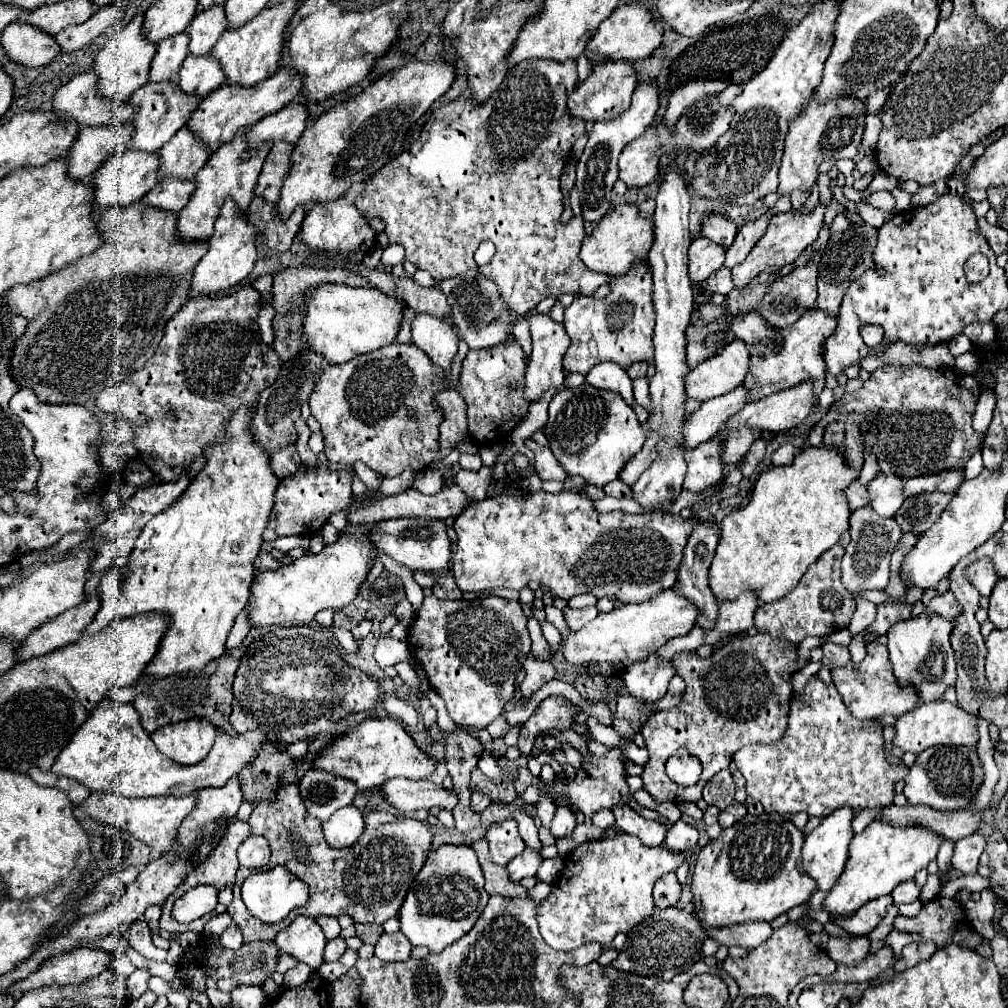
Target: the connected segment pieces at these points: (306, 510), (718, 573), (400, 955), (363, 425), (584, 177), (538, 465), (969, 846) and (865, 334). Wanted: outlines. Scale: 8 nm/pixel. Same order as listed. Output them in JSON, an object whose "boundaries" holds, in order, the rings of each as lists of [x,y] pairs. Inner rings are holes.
{"boundaries":[[[[301,467],[295,475],[283,479],[275,493],[275,531],[277,535],[315,535],[333,513],[343,511],[351,501],[351,475],[347,471],[329,471],[319,467]]],[[[805,445],[795,455],[789,467],[773,467],[765,471],[753,489],[747,507],[729,513],[721,521],[721,539],[715,551],[715,559],[709,569],[709,583],[719,603],[733,601],[743,591],[757,591],[761,603],[771,603],[787,595],[803,577],[807,567],[829,547],[833,547],[841,535],[849,529],[849,501],[845,497],[845,487],[859,479],[859,471],[847,465],[845,453],[837,445],[819,447]]],[[[383,933],[375,945],[375,957],[379,957],[381,961],[407,961],[409,953],[411,943],[403,933]]],[[[391,343],[379,351],[355,357],[343,365],[327,365],[319,377],[319,387],[309,399],[313,417],[321,423],[321,433],[325,441],[325,455],[329,463],[349,463],[363,461],[373,471],[383,477],[401,475],[405,469],[423,471],[439,455],[439,423],[443,421],[443,411],[435,401],[435,393],[445,389],[445,373],[437,367],[417,345],[413,343]],[[413,409],[417,419],[407,411]]],[[[637,81],[637,87],[633,91],[633,101],[627,111],[623,111],[619,117],[611,121],[595,121],[589,133],[589,141],[585,145],[585,151],[577,163],[577,189],[579,199],[583,207],[583,219],[587,221],[599,221],[611,207],[611,189],[617,181],[617,159],[623,151],[623,147],[631,141],[643,135],[645,127],[653,123],[655,113],[659,109],[659,85],[655,81]]],[[[527,441],[529,449],[535,453],[535,473],[541,477],[541,481],[553,479],[553,481],[565,481],[569,479],[567,471],[561,467],[561,463],[555,459],[553,451],[547,445],[537,445],[535,441]]],[[[973,833],[965,839],[959,839],[955,843],[955,853],[953,853],[953,867],[963,871],[963,873],[975,873],[979,865],[979,857],[985,849],[985,837],[981,833]]],[[[862,325],[860,329],[863,341],[869,348],[874,348],[881,343],[883,339],[883,329],[877,325]]]]}

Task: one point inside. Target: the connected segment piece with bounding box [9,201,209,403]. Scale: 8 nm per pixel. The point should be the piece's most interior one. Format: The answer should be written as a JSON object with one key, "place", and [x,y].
{"place":[91,325]}

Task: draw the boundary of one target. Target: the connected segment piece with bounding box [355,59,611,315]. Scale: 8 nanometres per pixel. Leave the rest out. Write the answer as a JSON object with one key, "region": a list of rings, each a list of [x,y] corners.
{"region":[[[527,59],[527,61],[521,61],[515,67],[511,67],[509,75],[499,85],[499,91],[495,91],[483,103],[475,103],[469,97],[457,97],[455,101],[445,103],[443,107],[439,107],[437,111],[431,113],[431,117],[427,119],[427,123],[421,131],[421,139],[417,139],[407,151],[403,151],[397,159],[389,161],[383,169],[379,169],[375,173],[371,183],[365,187],[365,191],[355,199],[357,209],[365,217],[381,217],[387,225],[385,231],[389,235],[389,243],[403,245],[405,247],[405,259],[415,263],[419,269],[429,271],[433,275],[433,279],[437,279],[437,281],[451,279],[455,275],[461,275],[467,269],[477,267],[477,263],[473,259],[473,253],[477,251],[479,243],[481,241],[493,241],[497,251],[495,251],[491,263],[479,267],[479,271],[499,285],[499,291],[501,291],[503,299],[507,299],[507,303],[513,307],[513,311],[517,315],[525,315],[527,311],[535,309],[537,303],[543,301],[545,297],[557,299],[563,293],[577,293],[577,295],[587,293],[587,295],[591,295],[597,287],[607,285],[611,277],[599,275],[595,271],[587,271],[587,267],[583,267],[583,263],[579,263],[579,243],[585,237],[583,219],[571,219],[567,225],[561,225],[561,221],[559,221],[561,213],[563,213],[563,193],[559,189],[559,177],[561,177],[561,171],[563,171],[563,167],[569,159],[573,143],[585,133],[585,121],[579,119],[579,117],[573,117],[569,113],[569,107],[567,107],[567,95],[573,91],[575,85],[577,85],[577,61],[575,59],[567,59],[565,63],[559,63],[559,61],[553,61],[553,59]]]}

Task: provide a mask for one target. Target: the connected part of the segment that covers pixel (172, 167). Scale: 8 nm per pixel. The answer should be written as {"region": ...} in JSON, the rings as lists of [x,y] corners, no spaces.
{"region":[[[183,127],[161,147],[159,155],[161,155],[161,175],[193,179],[199,173],[199,169],[207,163],[211,149],[187,127]]]}

